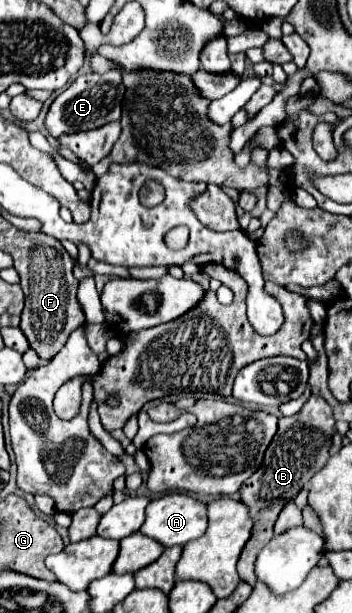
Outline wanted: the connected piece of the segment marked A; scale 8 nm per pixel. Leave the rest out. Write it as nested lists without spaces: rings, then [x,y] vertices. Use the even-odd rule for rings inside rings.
[[[165,494],[157,500],[151,500],[149,506],[145,508],[145,522],[141,526],[141,532],[147,534],[149,538],[157,540],[161,546],[171,548],[171,546],[185,546],[187,542],[203,536],[207,530],[207,512],[205,504],[197,502],[191,496],[185,494]]]

